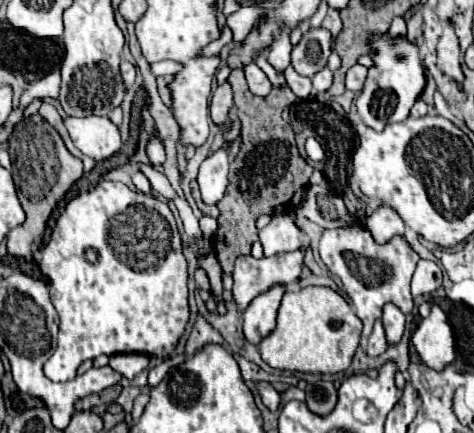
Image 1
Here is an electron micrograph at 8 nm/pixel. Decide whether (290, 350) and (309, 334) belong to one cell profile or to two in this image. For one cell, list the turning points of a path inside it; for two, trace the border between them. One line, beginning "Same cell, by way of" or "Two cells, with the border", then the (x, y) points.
Same cell, by way of (297, 340)

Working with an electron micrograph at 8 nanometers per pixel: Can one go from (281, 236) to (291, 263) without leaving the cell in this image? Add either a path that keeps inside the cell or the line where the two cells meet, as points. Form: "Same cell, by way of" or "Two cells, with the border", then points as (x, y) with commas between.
Two cells, with the border (264, 257), (272, 257), (278, 254), (295, 252), (296, 250), (304, 251)

